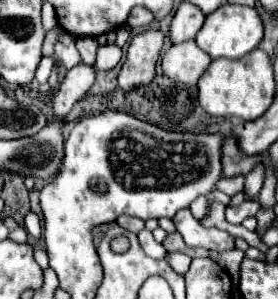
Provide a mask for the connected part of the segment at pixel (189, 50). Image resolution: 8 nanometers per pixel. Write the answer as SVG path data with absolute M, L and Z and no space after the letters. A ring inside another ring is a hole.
M186 41L186 43L172 45L166 51L162 59L162 69L166 77L170 77L172 81L196 85L200 75L208 69L210 63L212 63L212 57L206 51L202 51L196 45L196 41Z

